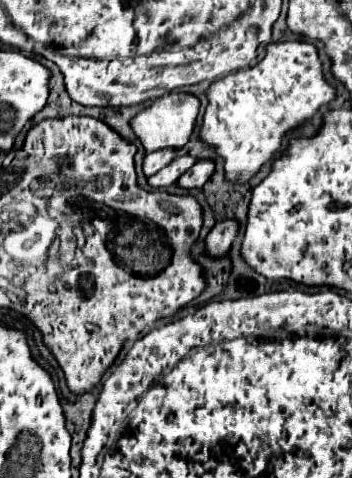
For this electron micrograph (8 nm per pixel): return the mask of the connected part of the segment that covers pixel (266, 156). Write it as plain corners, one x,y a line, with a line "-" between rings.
294,39
270,43
262,61
214,81
206,97
208,107
204,111
200,139
224,159
226,179
244,185
282,149
282,139
290,131
302,127
322,105
336,99
336,87
324,79
318,49
312,43

